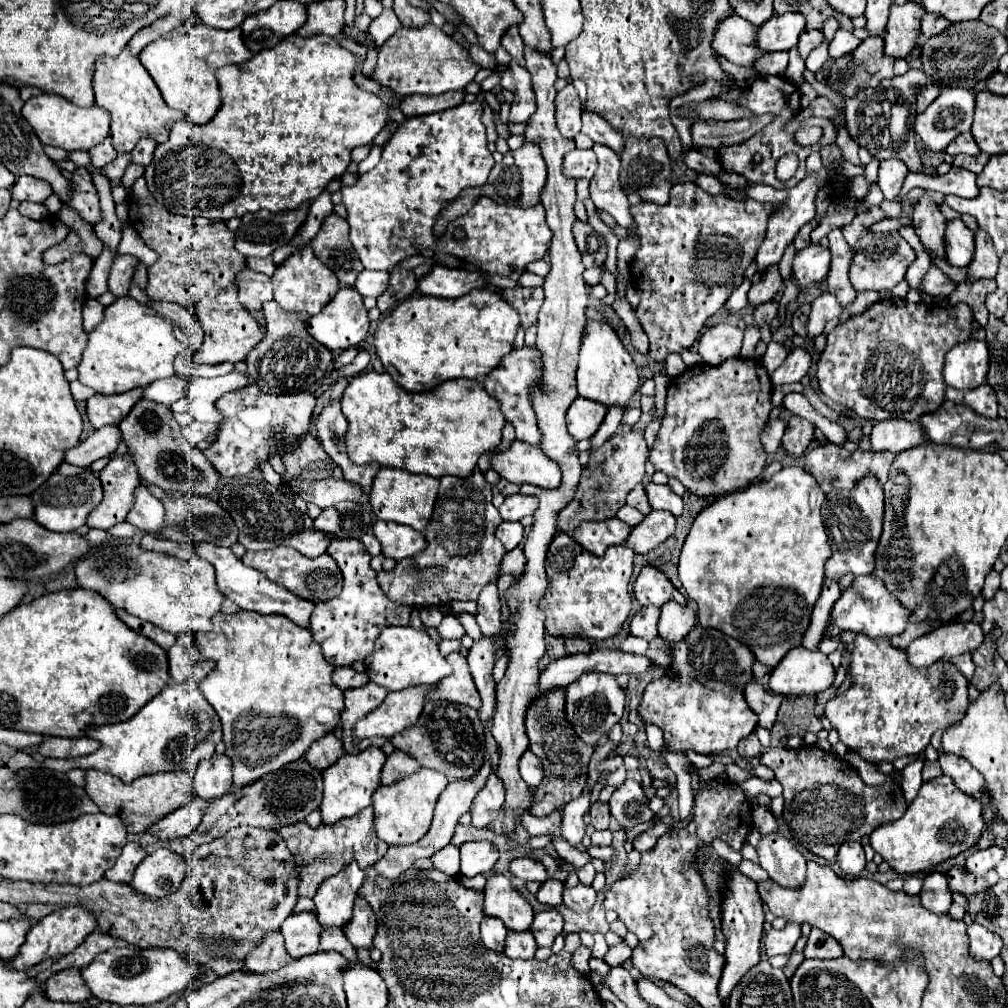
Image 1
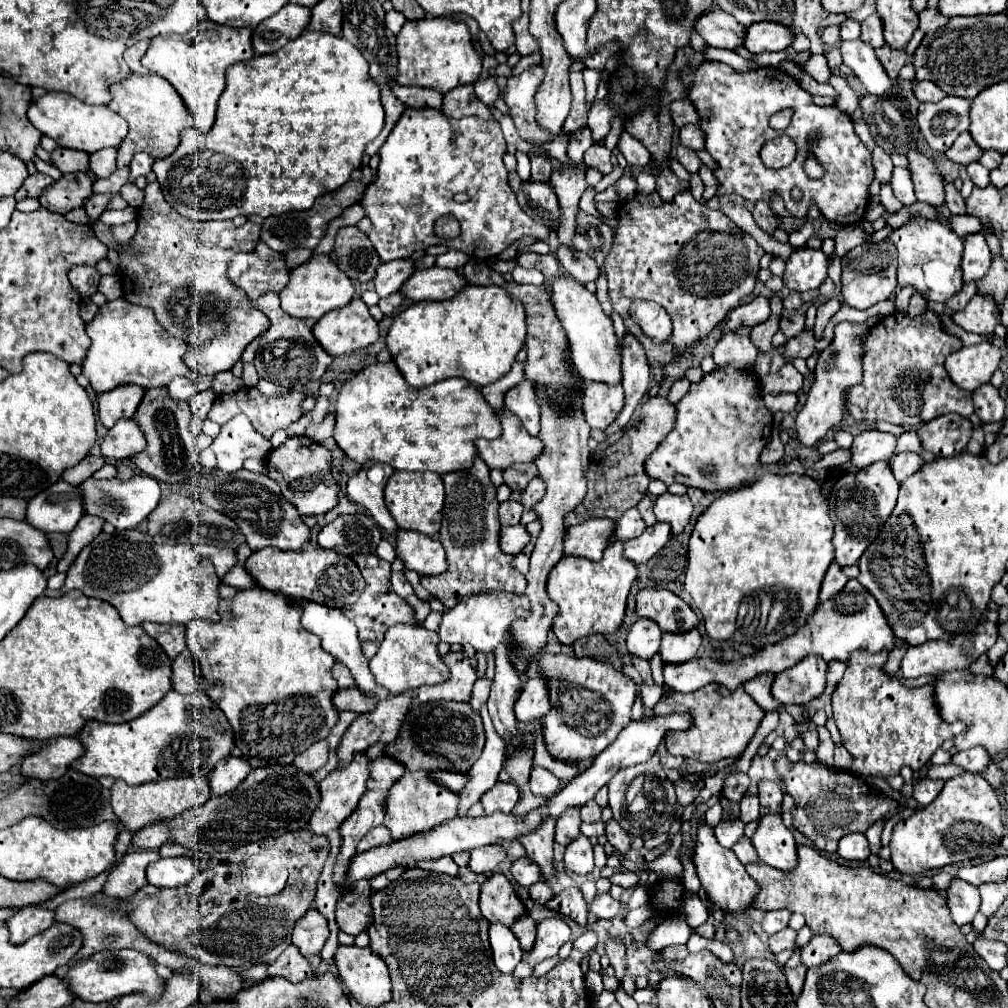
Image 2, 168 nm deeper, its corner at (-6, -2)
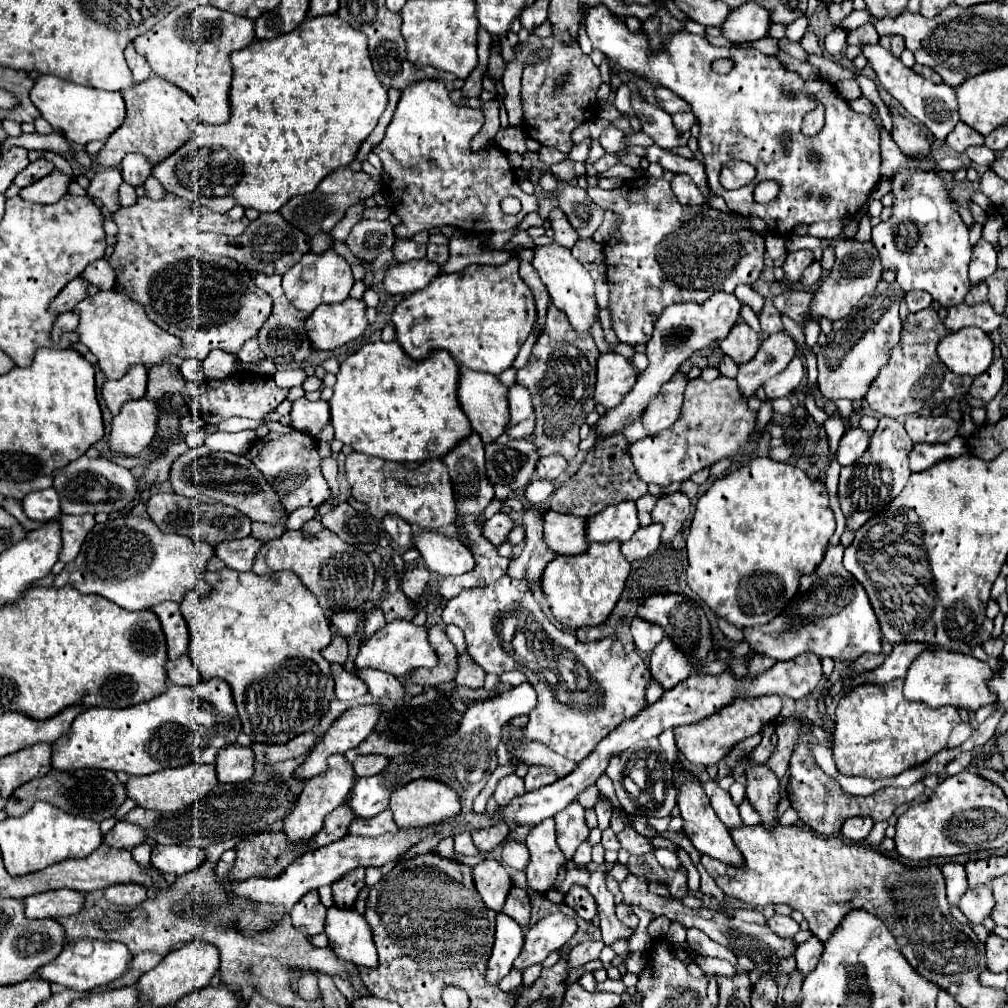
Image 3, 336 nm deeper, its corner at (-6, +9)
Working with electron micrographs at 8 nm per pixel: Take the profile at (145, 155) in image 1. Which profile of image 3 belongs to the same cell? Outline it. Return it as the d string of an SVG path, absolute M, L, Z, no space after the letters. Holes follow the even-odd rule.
M127 154L121 162L123 180L131 186L141 186L151 176L151 164L141 154Z

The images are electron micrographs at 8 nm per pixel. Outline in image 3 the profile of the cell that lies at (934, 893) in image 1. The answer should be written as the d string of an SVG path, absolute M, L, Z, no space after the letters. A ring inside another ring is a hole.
M991 886L967 890L959 902L959 908L973 924L983 924L983 920L989 918L995 908Z

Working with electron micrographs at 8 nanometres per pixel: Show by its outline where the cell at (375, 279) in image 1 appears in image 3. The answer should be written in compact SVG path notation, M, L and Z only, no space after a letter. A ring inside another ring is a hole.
M397 240L393 250L395 250L395 262L409 262L409 260L425 258L427 246L425 244L417 244L413 240Z

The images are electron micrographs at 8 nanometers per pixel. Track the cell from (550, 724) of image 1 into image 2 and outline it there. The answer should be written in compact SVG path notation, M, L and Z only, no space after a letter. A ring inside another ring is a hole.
M571 807L569 811L565 811L565 815L561 815L561 819L557 819L555 825L555 841L561 845L569 845L577 835L579 835L579 809Z

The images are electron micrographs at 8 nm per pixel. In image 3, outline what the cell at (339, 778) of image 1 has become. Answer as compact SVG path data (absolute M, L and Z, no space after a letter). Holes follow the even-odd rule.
M333 754L327 760L327 770L309 778L305 782L303 792L299 794L293 812L289 812L289 816L283 820L283 832L287 836L287 840L291 844L303 844L309 842L321 828L323 828L323 820L329 812L333 812L337 806L341 806L345 802L345 796L349 794L351 786L353 786L353 766L345 760L343 754Z

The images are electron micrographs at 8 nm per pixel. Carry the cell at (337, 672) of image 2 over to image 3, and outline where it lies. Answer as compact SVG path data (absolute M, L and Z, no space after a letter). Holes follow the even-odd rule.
M335 636L331 640L331 644L327 648L323 648L323 656L329 660L329 662L339 662L339 664L345 664L347 662L347 642L341 640L341 636Z

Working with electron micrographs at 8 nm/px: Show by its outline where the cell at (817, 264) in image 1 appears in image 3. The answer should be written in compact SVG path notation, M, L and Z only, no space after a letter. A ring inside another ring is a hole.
M797 250L797 252L789 252L787 260L783 264L783 272L787 282L797 284L801 280L803 270L813 262L813 252L811 250Z

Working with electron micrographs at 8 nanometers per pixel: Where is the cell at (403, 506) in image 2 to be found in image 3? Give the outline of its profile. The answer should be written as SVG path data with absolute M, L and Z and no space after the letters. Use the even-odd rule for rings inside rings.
M353 452L345 460L345 476L355 500L365 502L369 506L369 514L375 520L383 520L385 514L395 514L411 526L421 526L417 530L437 530L441 526L453 524L455 520L457 512L451 478L443 460L427 460L417 470L409 470L395 462Z

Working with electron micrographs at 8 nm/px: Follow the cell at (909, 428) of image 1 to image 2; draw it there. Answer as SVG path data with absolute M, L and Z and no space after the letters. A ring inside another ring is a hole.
M877 429L863 431L855 437L851 449L853 449L851 463L861 469L875 461L891 459L897 451L897 437L893 433L883 433Z

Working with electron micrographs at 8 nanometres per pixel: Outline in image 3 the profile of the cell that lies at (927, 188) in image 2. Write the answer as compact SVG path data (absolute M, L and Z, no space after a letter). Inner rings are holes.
M891 108L891 118L893 118L893 130L891 136L901 148L903 154L907 156L927 156L931 152L929 142L923 134L923 130L909 118L901 116L897 108Z

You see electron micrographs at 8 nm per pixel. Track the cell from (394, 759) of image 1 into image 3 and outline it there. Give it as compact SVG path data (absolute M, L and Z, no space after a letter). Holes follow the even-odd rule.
M373 754L371 756L357 756L353 762L353 770L359 778L361 776L375 776L387 764L389 764L389 758L385 758L385 756L373 756Z

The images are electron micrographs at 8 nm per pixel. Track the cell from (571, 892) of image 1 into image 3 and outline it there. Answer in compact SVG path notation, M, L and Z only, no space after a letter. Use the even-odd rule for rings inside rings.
M631 874L631 882L629 882L629 876L627 876L627 882L621 884L621 890L623 890L623 904L637 904L637 906L653 912L655 916L663 914L671 922L679 922L685 928L699 928L711 940L715 940L717 944L729 948L737 956L751 958L759 966L779 964L783 958L793 956L795 950L797 950L797 946L799 946L793 938L781 938L781 936L777 936L769 928L765 916L759 910L741 908L741 910L733 910L733 912L727 912L725 914L725 912L711 910L711 908L687 908L681 900L677 900L673 896L659 896L659 894L649 892L649 880L647 880L647 876L641 876L641 874Z

